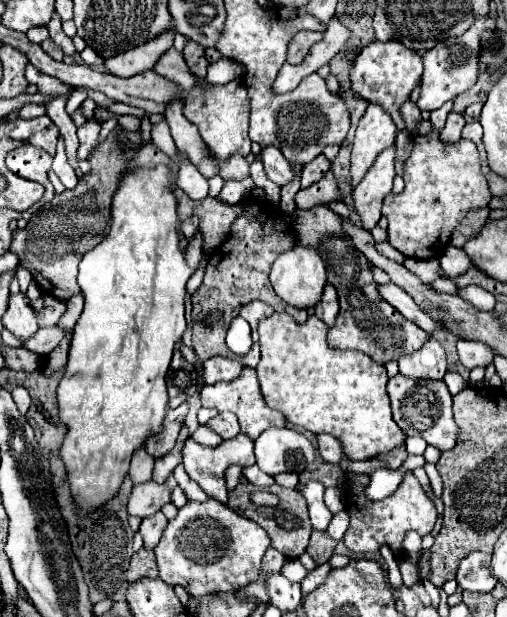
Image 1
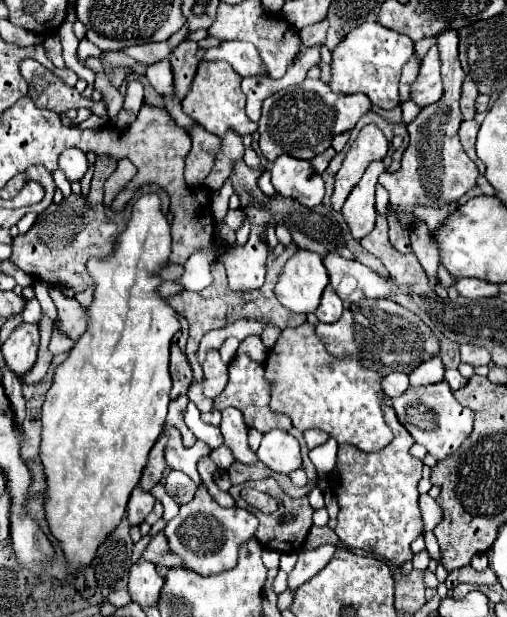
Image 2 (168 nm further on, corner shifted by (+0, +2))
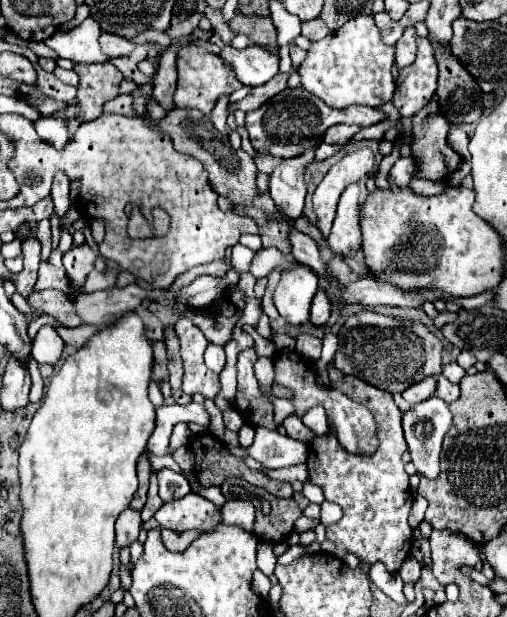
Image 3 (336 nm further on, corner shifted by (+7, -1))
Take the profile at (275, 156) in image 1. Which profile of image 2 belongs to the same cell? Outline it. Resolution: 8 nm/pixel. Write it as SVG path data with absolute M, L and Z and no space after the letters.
M282 154L272 166L272 184L278 194L294 198L308 208L314 208L324 198L324 182L310 162Z

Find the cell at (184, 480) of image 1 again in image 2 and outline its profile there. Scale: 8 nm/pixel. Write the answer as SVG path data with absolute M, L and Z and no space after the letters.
M170 424L164 426L164 434L168 436L168 442L164 448L164 456L166 456L168 466L174 470L186 472L196 484L202 484L198 470L196 470L196 462L198 462L198 458L208 456L211 449L201 440L197 440L191 448L184 448L180 432Z

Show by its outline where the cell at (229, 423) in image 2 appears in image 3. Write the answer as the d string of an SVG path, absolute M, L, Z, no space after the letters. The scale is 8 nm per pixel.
M223 411L223 421L229 431L239 431L243 427L243 417L237 411Z

